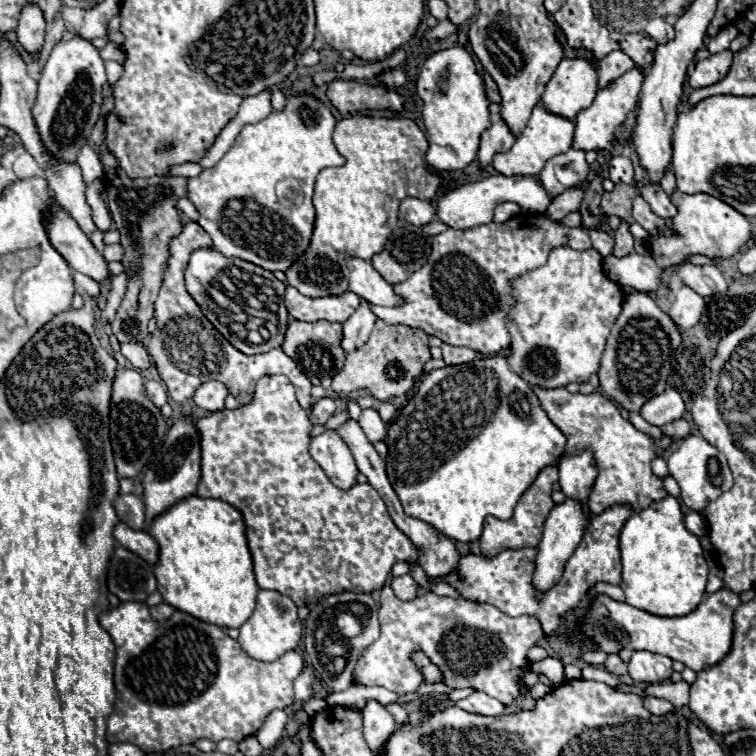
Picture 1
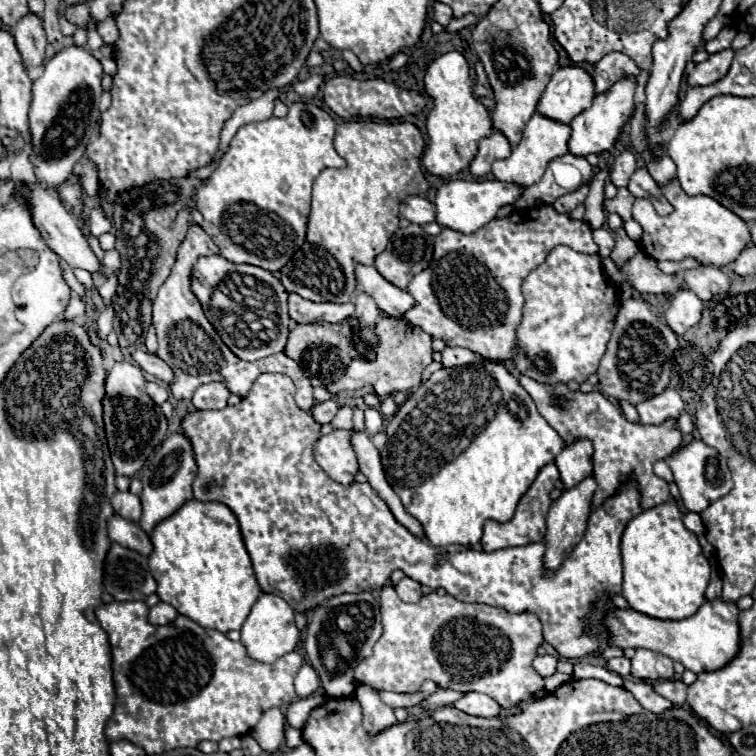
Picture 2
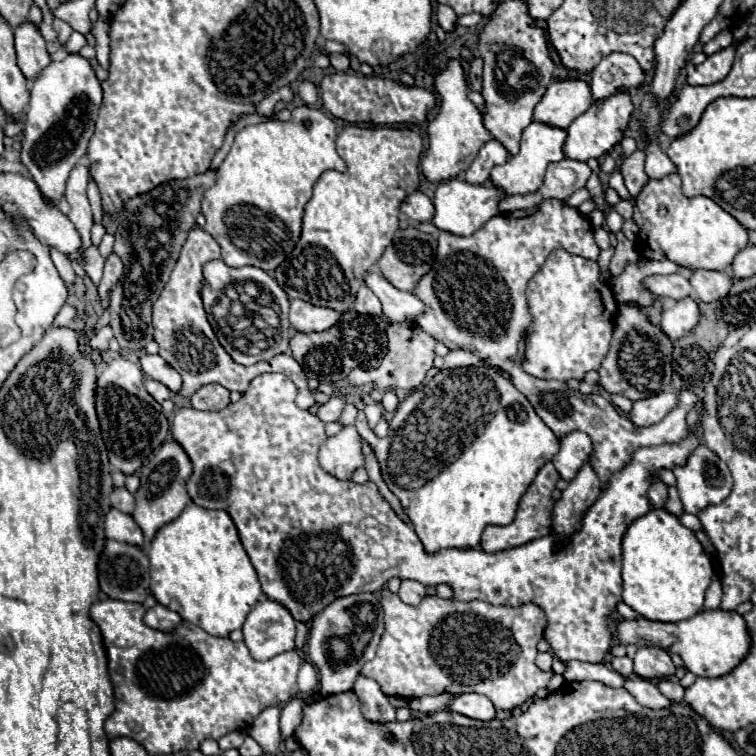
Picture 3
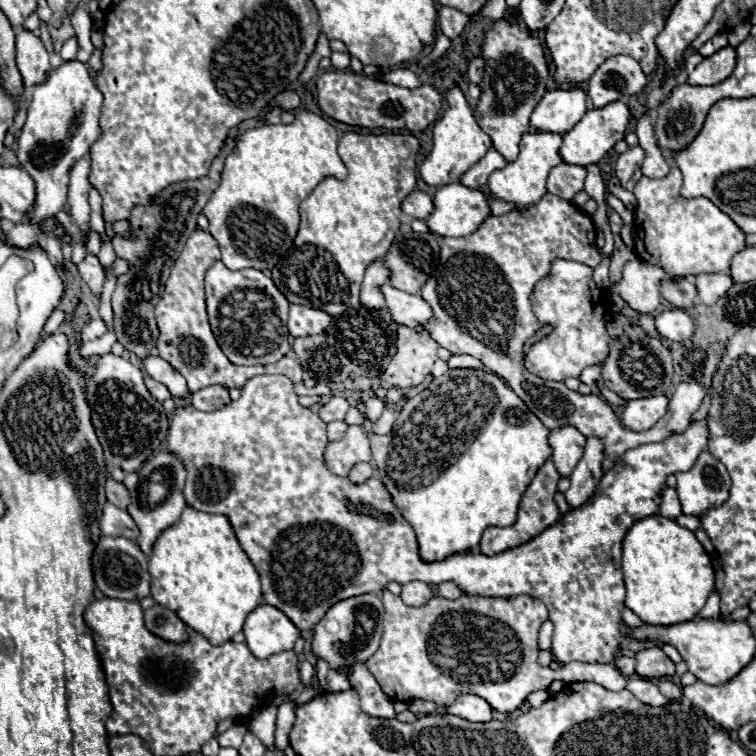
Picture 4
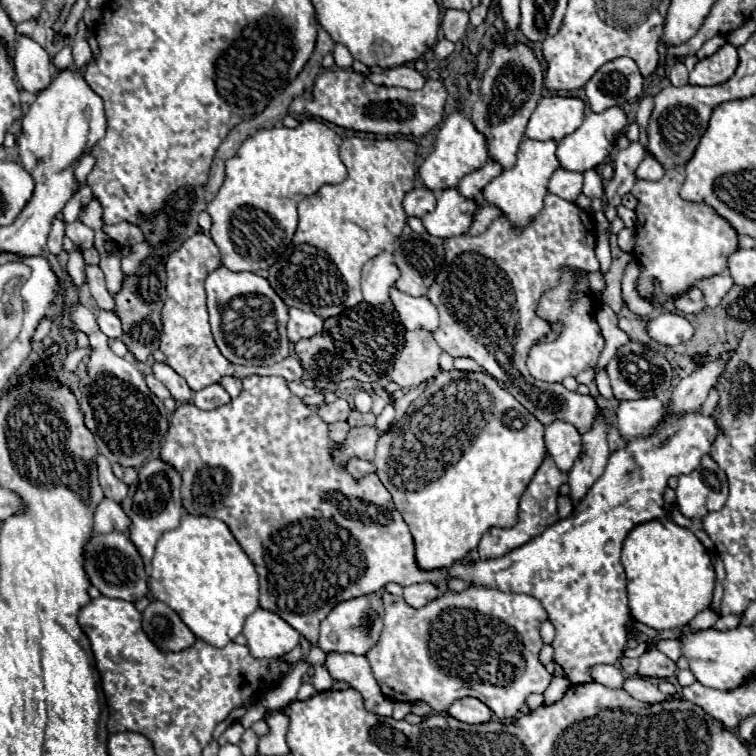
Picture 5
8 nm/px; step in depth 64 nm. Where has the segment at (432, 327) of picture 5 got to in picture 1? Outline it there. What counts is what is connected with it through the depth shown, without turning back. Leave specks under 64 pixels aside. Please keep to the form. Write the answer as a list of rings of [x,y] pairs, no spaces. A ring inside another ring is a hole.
[[[352,258],[348,260],[348,268],[350,268],[350,290],[354,294],[378,306],[392,306],[392,308],[404,306],[406,300],[398,296],[386,280],[380,280],[380,274],[372,268],[370,262]]]

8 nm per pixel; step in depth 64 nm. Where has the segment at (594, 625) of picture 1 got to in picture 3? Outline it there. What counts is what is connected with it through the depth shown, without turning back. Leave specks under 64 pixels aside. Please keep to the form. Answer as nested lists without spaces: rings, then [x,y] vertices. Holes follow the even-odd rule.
[[[724,610],[698,612],[696,616],[676,624],[652,622],[646,618],[622,620],[618,624],[618,638],[620,644],[624,646],[636,644],[636,646],[658,646],[662,650],[672,650],[684,660],[684,666],[692,674],[702,678],[720,678],[730,674],[742,662],[742,658],[748,656],[752,646],[744,618],[736,612],[724,612]]]

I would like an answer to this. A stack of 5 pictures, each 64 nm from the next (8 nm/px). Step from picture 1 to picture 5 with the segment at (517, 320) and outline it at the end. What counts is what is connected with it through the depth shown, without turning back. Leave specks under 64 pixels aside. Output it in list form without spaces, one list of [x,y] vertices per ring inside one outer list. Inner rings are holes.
[[[564,270],[564,276],[552,292],[546,292],[538,304],[538,314],[550,322],[564,324],[562,334],[554,342],[538,344],[528,354],[528,372],[542,382],[562,382],[566,376],[576,376],[582,370],[594,368],[598,364],[600,352],[604,348],[604,338],[600,336],[600,328],[594,322],[594,306],[590,296],[582,296],[576,302],[570,302],[570,288],[572,288],[572,272]]]

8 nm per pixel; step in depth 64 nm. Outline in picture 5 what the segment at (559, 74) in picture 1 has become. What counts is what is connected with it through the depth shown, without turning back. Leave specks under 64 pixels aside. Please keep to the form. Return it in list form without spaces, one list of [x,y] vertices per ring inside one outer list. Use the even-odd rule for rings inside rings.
[[[546,96],[538,102],[530,116],[526,138],[530,140],[562,140],[578,130],[584,118],[584,102],[578,98]]]

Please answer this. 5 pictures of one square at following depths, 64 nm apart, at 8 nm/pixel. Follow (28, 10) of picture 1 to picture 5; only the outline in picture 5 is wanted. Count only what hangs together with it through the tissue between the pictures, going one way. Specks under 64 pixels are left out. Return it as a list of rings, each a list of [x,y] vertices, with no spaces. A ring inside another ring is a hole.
[[[28,36],[16,38],[14,68],[16,68],[18,82],[26,92],[38,94],[50,86],[50,82],[52,82],[50,66],[52,66],[50,56],[46,54],[46,50],[40,44],[36,44]]]

